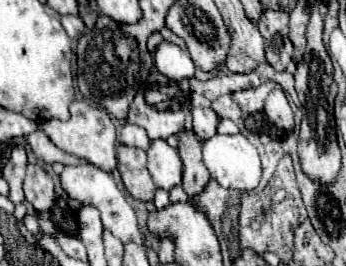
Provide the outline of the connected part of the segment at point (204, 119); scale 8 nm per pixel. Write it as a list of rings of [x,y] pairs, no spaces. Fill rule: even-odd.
[[[193,108],[193,130],[199,140],[209,140],[217,134],[217,122],[219,116],[213,112],[213,108]]]

